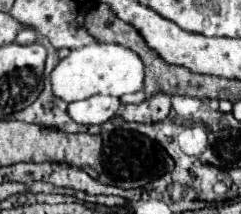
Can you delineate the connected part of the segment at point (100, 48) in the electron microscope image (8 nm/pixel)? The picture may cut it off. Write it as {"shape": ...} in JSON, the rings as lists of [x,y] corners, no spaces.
{"shape":[[[92,43],[80,49],[74,49],[66,59],[60,59],[60,63],[52,71],[52,93],[60,97],[66,103],[82,101],[92,95],[114,95],[122,97],[124,93],[142,91],[144,85],[144,65],[140,57],[122,47],[122,45],[108,45],[108,43]]]}

